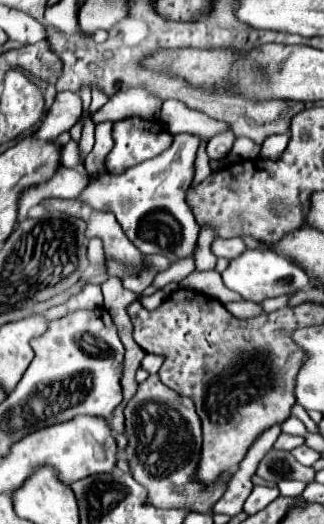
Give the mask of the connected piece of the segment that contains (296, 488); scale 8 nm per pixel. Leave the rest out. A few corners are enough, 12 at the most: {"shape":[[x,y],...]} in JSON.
{"shape":[[281,481],[281,495],[297,497],[305,489],[301,481]]}

